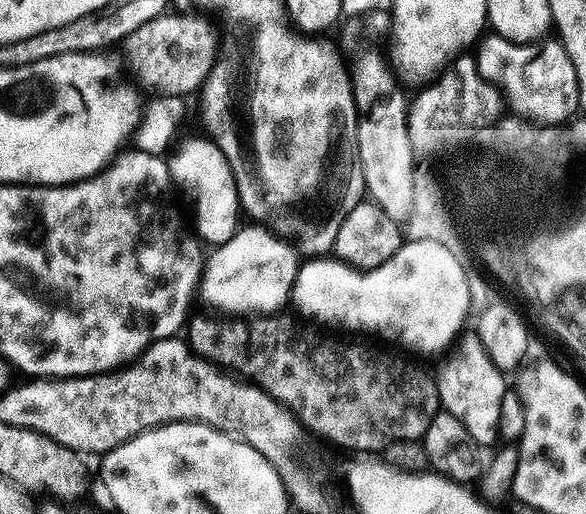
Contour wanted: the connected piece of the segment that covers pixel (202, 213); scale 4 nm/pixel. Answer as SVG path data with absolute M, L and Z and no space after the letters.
M211 138L203 139L204 140L186 141L173 156L170 156L170 159L168 160L168 169L172 172L173 185L175 185L179 191L181 188L181 190L192 199L192 204L196 207L196 224L194 223L194 231L197 237L199 237L205 245L215 246L224 244L236 233L238 227L236 215L239 217L242 209L240 206L240 199L238 198L236 183L234 182L234 174L226 162L222 150L218 150L218 146Z

